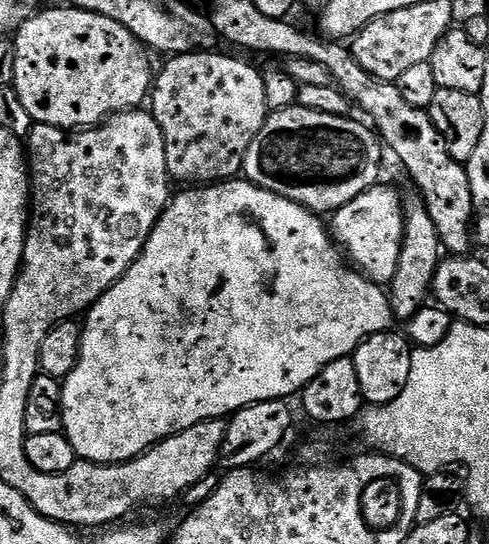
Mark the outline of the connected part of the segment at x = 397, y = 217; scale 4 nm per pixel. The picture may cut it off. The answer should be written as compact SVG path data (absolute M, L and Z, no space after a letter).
M379 182L374 187L364 190L360 198L352 198L348 206L333 213L332 220L333 239L348 257L349 263L374 284L388 286L394 280L396 266L400 262L402 241L406 238L406 213L397 190L389 188L385 182Z

